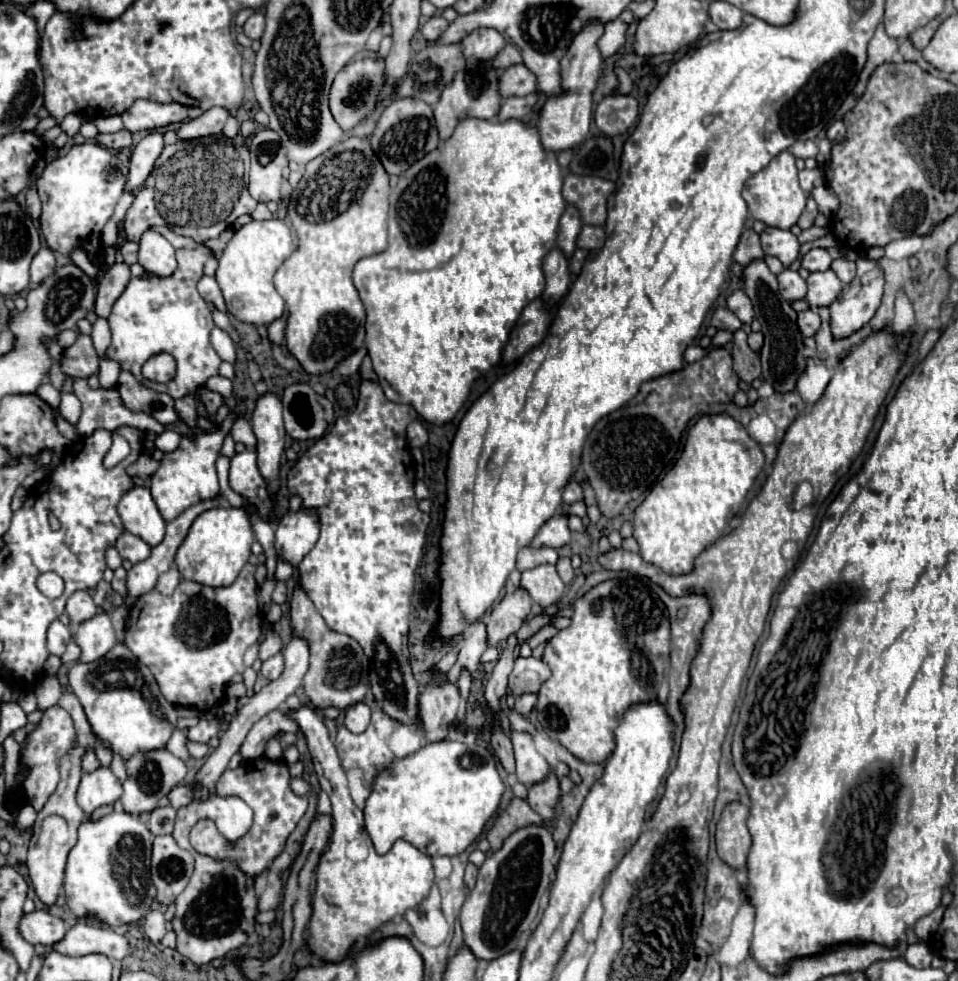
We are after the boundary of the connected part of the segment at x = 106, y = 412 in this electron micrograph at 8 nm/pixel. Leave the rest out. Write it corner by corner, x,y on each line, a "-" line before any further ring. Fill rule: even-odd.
75,379
73,393
83,403
83,413
77,423
77,431
83,437
91,435
99,427
115,431
121,425
129,425
141,431
155,431
155,433
163,433
165,429
153,417
143,413
133,413
127,407
123,407
123,401
119,399
119,393
115,389
105,391
99,387
93,391
85,379

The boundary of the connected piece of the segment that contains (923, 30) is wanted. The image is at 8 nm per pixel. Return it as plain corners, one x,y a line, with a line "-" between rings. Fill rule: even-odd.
939,17
933,19
933,21
929,21
925,27
919,27
917,31
913,31
913,33
909,35
909,41
913,43
915,49
923,49
923,47
931,41
933,33
937,31
937,27
939,27

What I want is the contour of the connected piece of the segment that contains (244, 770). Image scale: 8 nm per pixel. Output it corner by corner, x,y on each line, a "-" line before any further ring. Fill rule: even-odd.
265,757
245,759
237,769
233,769
233,771
227,769
219,777
215,789
219,795
237,795
241,799
247,799
247,805
255,813
255,821
253,821
249,833
237,841
237,847
225,847
223,835
219,835
217,827
211,821
197,821
189,835
191,845
195,847
195,851
211,855
215,859
231,859
231,861
239,863
241,869
251,877
261,875
271,865
271,861
283,851
287,837
291,835
297,821
307,811
307,797
299,797
289,789
287,763
271,761

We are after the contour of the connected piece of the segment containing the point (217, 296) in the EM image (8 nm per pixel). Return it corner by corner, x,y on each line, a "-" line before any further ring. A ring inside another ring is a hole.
201,277
201,281
199,281
197,287
199,287
199,293
201,293
201,297
205,301
211,301
221,313
227,313
221,289
219,289
219,285
217,285
217,281
213,277

